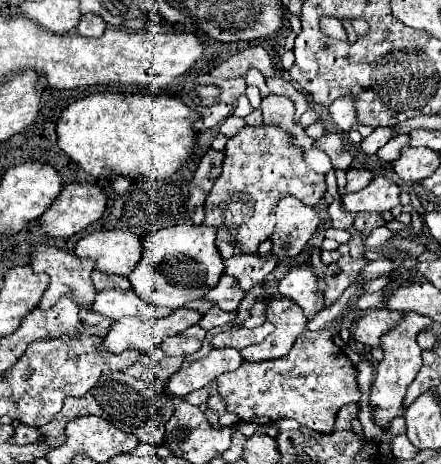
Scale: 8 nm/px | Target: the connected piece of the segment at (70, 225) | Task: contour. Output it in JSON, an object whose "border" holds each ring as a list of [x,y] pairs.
{"border":[[[70,183],[40,217],[40,229],[52,239],[68,239],[98,221],[104,209],[106,195],[100,187],[90,183]]]}

